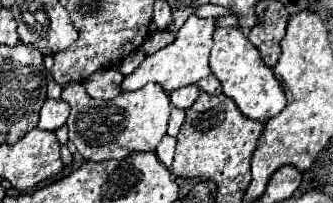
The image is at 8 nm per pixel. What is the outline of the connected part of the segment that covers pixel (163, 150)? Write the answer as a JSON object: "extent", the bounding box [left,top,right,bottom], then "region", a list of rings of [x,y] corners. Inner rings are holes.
{"extent":[156,136,176,168],"region":[[[164,136],[162,138],[162,142],[160,142],[160,146],[156,148],[156,156],[162,160],[162,164],[166,164],[168,168],[170,168],[170,164],[172,164],[172,156],[174,156],[174,144],[176,144],[176,138],[172,138],[172,136]]]}

